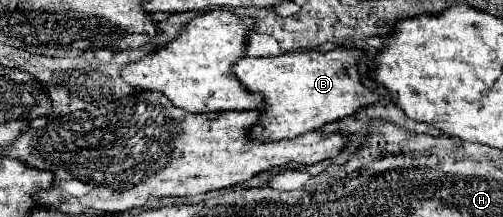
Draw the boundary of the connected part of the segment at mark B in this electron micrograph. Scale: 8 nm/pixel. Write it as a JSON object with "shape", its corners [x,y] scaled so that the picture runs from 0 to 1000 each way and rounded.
{"shape":[[[676,212],[652,240],[608,230],[537,267],[477,267],[461,313],[469,359],[497,433],[521,442],[521,488],[509,498],[517,544],[497,590],[497,636],[517,654],[588,636],[751,470],[751,433],[716,378],[708,313],[708,267],[716,258],[716,230]]]}

